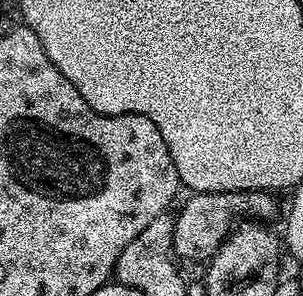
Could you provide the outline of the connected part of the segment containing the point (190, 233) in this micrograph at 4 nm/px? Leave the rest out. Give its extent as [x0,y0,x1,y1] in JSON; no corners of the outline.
[173,191,277,263]

